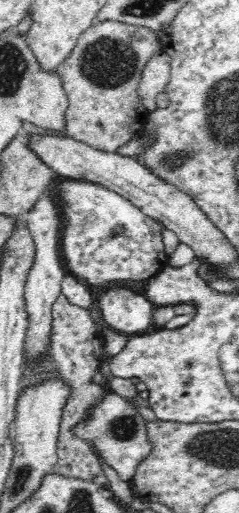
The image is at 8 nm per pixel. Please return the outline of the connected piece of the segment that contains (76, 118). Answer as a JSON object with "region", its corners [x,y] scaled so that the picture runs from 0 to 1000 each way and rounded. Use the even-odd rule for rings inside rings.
{"region":[[[473,39],[418,41],[364,55],[326,74],[301,105],[243,133],[259,168],[280,187],[276,261],[402,292],[485,298],[502,285],[594,261],[615,242],[623,214],[582,191],[577,162],[619,115],[674,99],[669,62],[598,51],[552,51]]]}

